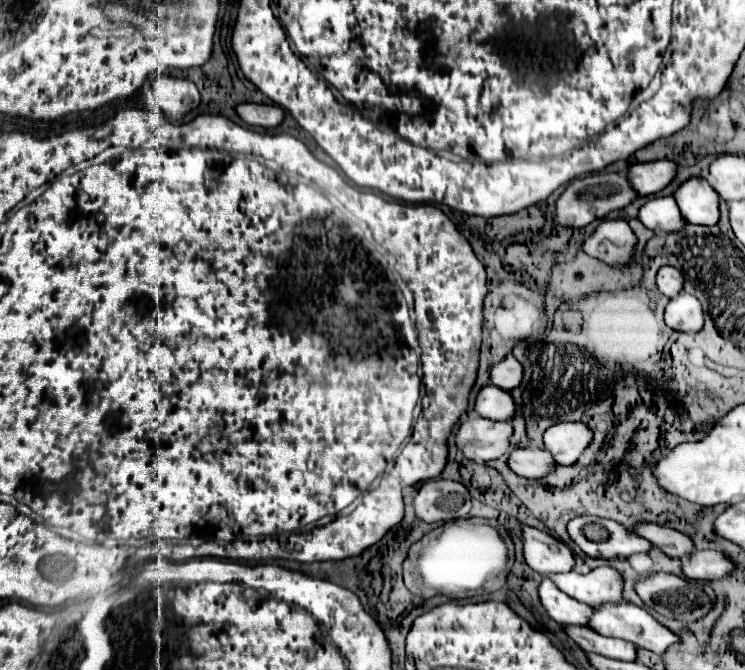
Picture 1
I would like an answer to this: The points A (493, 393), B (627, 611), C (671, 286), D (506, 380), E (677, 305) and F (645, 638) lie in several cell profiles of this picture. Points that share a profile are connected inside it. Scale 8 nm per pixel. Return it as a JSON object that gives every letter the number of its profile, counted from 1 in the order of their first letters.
{"A":1,"B":2,"C":3,"D":4,"E":5,"F":2}

